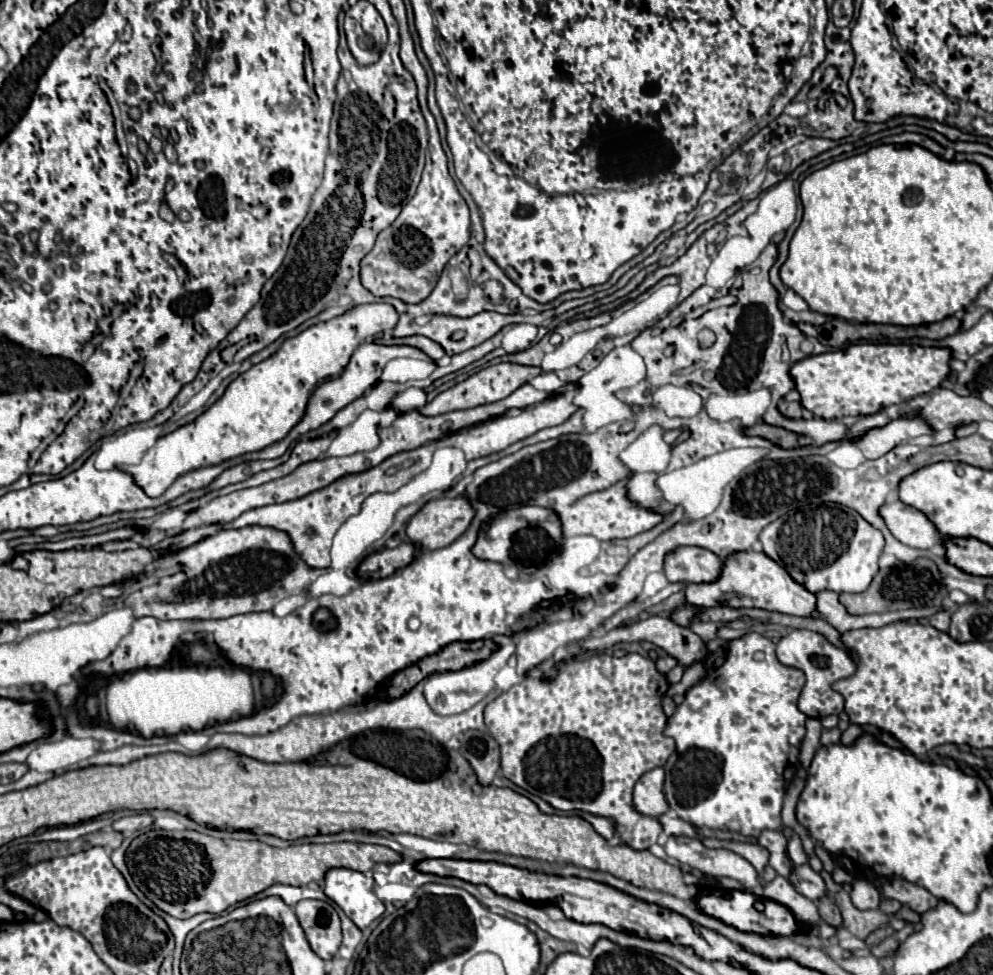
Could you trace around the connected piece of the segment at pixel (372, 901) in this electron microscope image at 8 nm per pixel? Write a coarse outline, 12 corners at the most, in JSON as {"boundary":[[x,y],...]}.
{"boundary":[[330,868],[324,894],[360,930],[384,912],[372,876]]}

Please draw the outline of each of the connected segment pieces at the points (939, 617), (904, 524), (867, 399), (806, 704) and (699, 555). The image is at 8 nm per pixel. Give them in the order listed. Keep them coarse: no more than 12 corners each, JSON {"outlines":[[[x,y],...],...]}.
{"outlines":[[[948,610],[930,616],[934,628],[946,632],[950,626]],[[900,500],[878,514],[906,546],[932,548],[944,542],[920,510]],[[852,344],[790,370],[802,406],[838,420],[912,400],[952,352]],[[792,630],[780,662],[802,670],[798,708],[824,718],[844,710],[832,690],[854,674],[846,650],[822,634]],[[698,546],[664,558],[670,582],[714,582],[722,560]]]}

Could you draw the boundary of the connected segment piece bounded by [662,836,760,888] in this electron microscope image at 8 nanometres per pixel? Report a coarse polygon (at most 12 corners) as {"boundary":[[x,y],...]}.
{"boundary":[[670,836],[662,848],[682,866],[760,884],[754,866],[730,850],[706,848],[688,836]]}

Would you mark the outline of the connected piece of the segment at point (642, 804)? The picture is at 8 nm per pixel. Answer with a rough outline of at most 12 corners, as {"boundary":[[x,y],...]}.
{"boundary":[[664,770],[646,772],[636,782],[632,804],[656,818],[668,812],[662,794]]}

